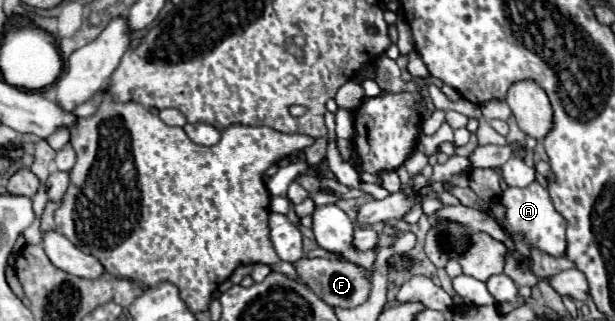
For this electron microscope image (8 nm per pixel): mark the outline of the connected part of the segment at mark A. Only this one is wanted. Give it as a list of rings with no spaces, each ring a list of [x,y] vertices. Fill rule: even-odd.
[[[532,182],[532,186],[526,188],[512,188],[508,186],[502,194],[500,194],[500,206],[504,206],[504,216],[500,222],[500,228],[504,232],[506,238],[512,238],[516,234],[522,234],[524,242],[540,252],[546,252],[550,256],[564,256],[568,242],[566,242],[566,226],[568,222],[564,220],[564,216],[554,208],[550,194],[544,186],[540,186],[538,182]]]

